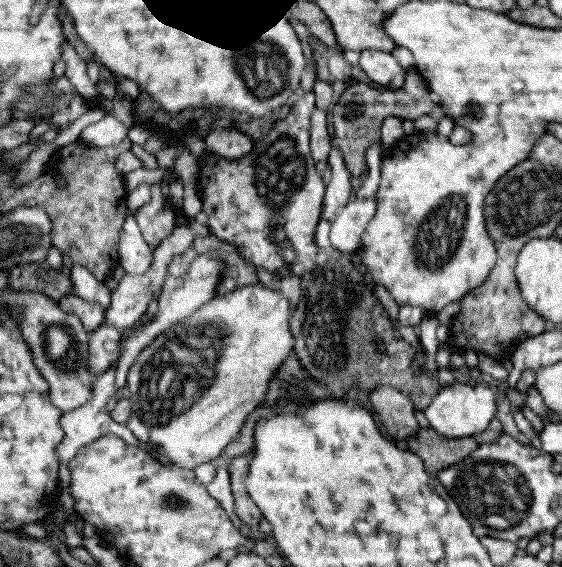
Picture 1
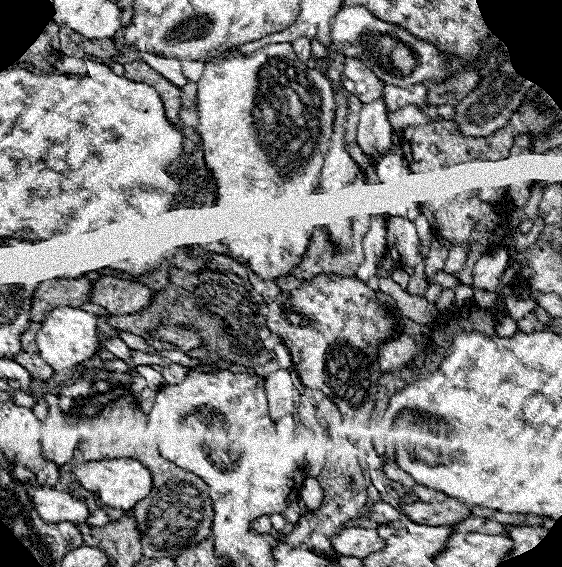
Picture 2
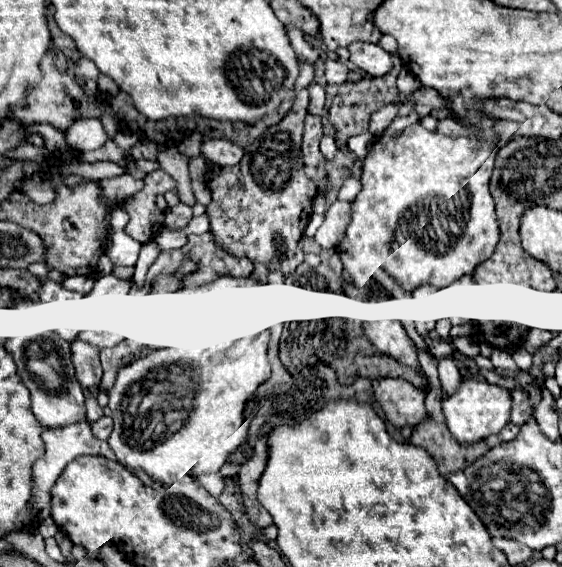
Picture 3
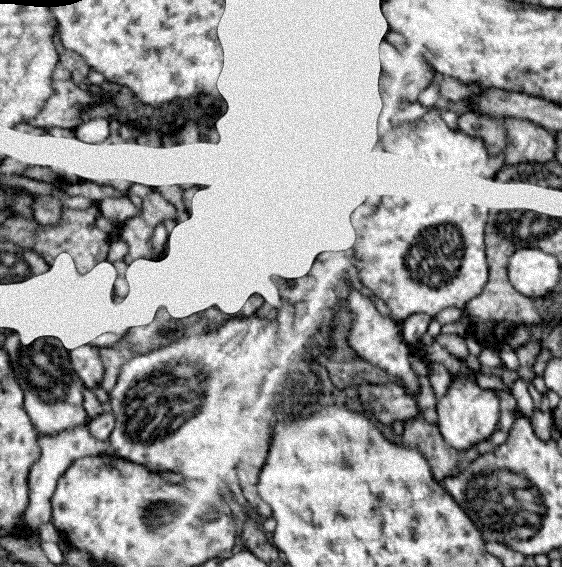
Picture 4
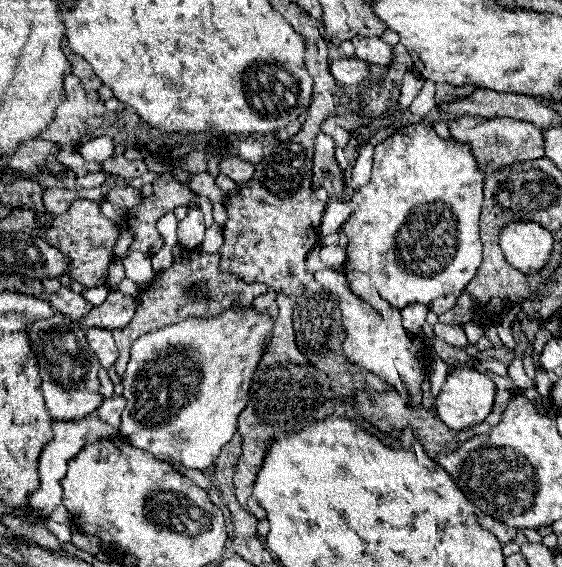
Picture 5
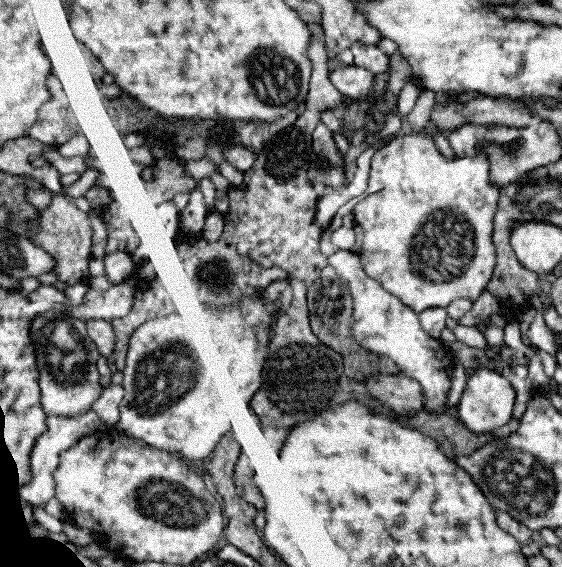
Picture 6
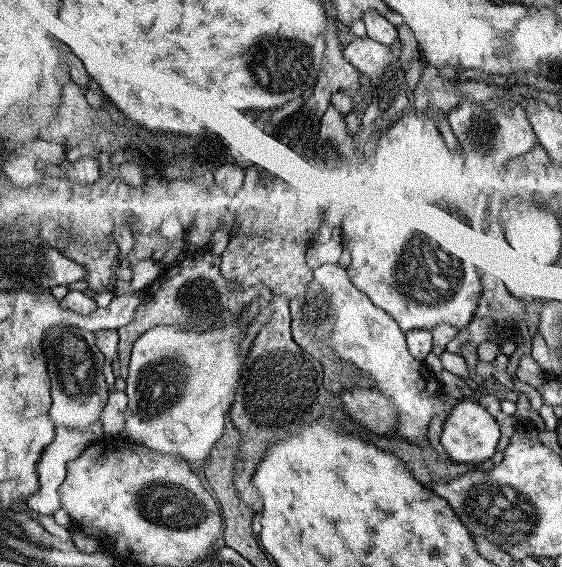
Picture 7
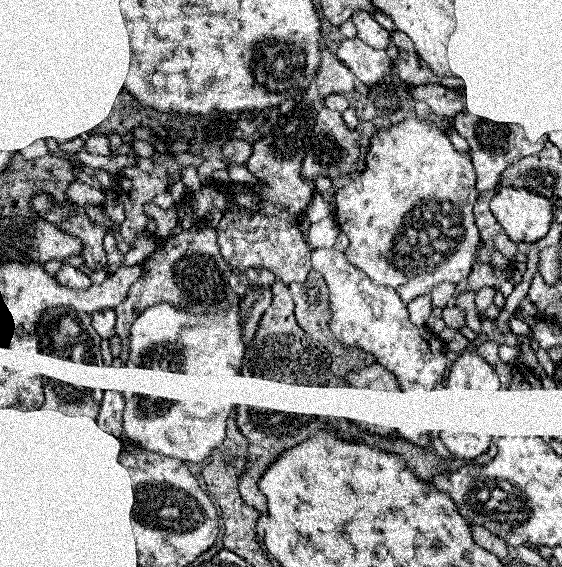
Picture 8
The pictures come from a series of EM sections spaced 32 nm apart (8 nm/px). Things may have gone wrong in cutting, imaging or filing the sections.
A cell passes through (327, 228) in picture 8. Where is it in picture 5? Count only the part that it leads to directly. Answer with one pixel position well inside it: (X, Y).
(334, 256)

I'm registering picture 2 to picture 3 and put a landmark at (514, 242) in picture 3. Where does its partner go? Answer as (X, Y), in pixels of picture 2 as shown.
(146, 457)

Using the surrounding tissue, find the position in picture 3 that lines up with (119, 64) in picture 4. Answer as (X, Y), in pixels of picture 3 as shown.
(116, 64)

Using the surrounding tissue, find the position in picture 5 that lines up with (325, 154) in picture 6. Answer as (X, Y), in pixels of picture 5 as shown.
(328, 165)

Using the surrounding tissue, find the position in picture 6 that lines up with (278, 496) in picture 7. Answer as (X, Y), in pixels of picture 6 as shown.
(306, 479)

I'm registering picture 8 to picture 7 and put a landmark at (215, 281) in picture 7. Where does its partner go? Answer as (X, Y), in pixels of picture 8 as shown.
(214, 257)

